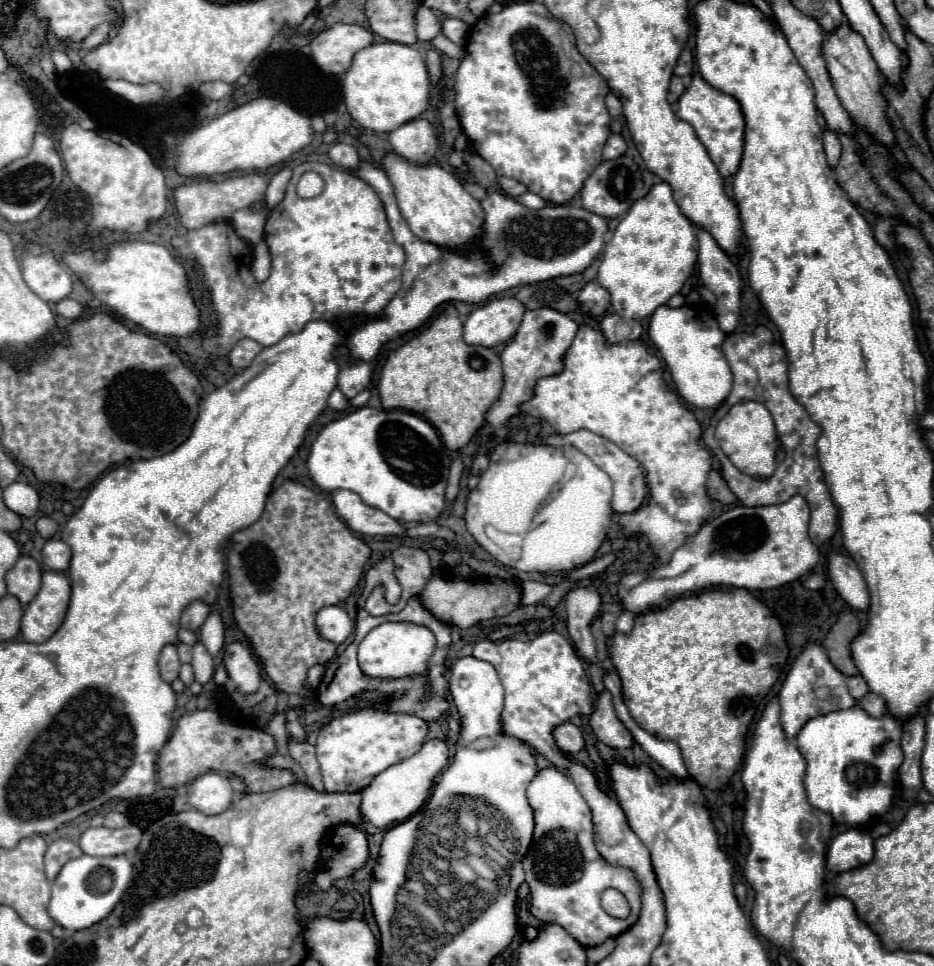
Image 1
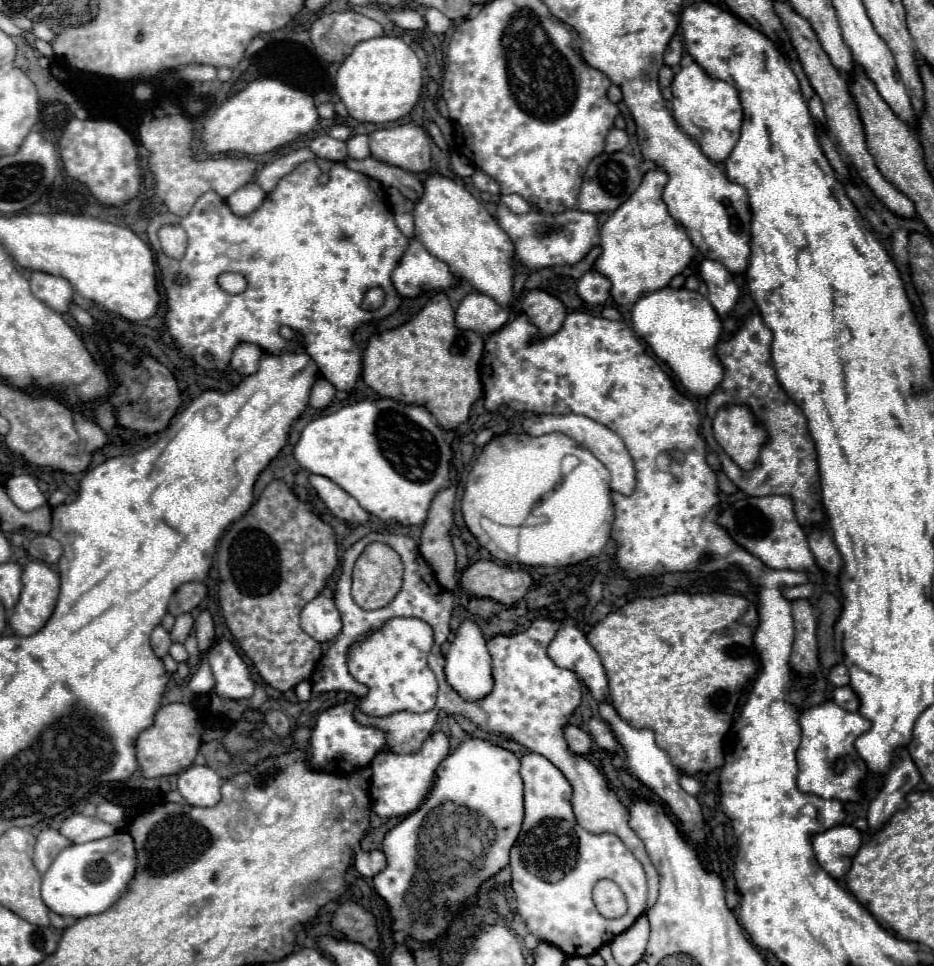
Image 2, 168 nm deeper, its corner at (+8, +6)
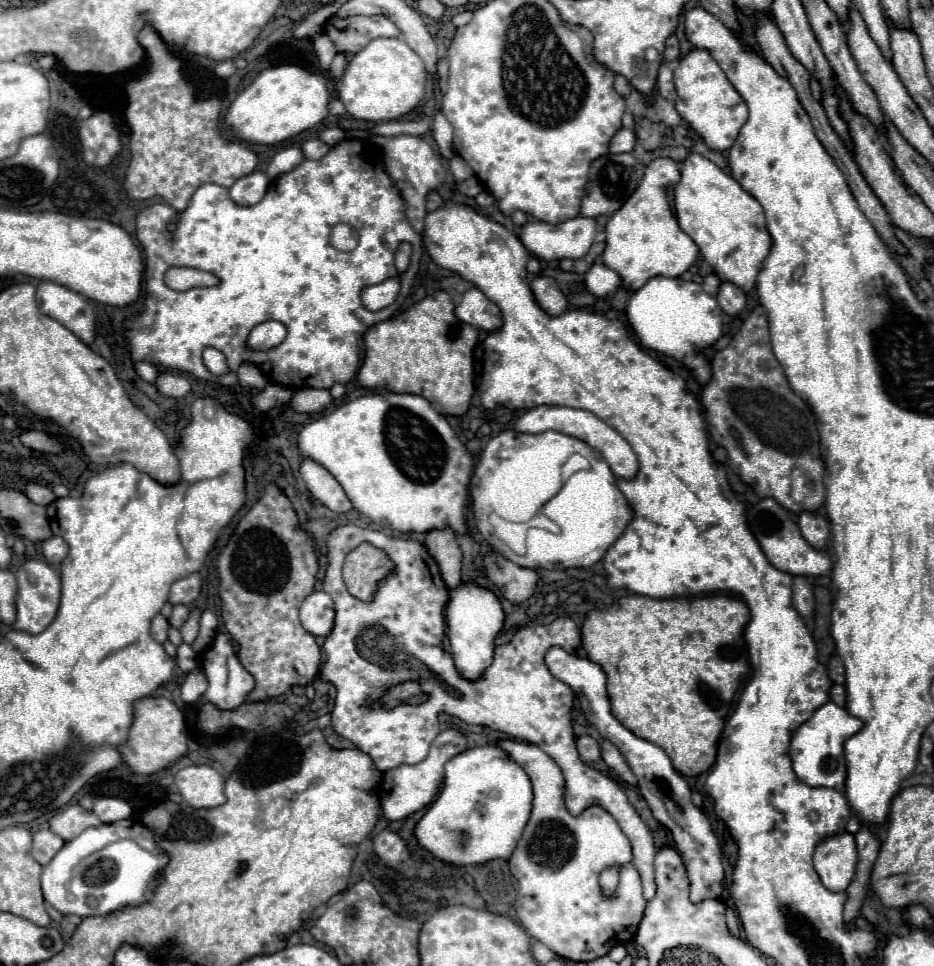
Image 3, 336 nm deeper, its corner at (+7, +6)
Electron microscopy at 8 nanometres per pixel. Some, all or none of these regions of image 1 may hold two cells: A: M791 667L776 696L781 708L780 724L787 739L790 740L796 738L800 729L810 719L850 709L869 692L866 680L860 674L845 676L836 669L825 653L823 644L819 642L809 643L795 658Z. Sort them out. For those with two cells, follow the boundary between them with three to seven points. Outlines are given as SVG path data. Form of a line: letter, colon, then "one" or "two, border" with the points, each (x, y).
A: two, border (847, 676), (845, 678), (845, 685), (849, 693), (858, 702)

